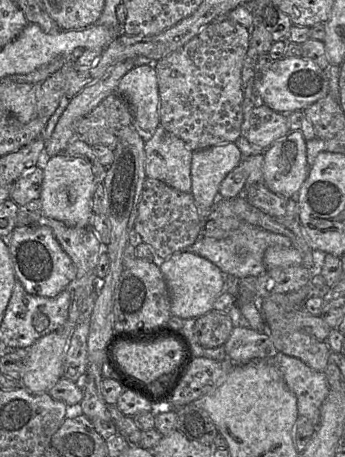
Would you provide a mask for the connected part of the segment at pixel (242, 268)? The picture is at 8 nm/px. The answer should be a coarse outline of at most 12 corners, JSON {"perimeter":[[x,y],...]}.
{"perimeter":[[249,223],[227,239],[200,237],[184,251],[225,276],[258,277],[264,252],[290,247],[283,235]]}

